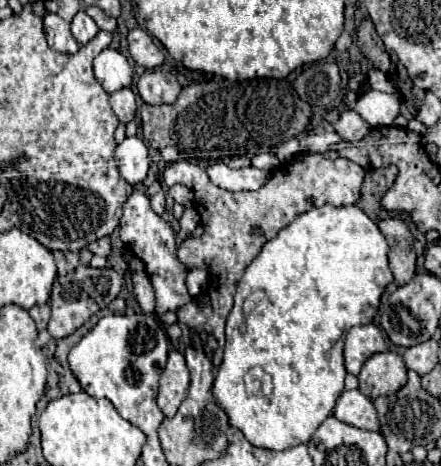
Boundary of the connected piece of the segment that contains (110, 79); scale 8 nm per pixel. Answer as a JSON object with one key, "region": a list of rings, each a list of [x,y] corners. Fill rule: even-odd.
{"region":[[[109,47],[103,49],[93,59],[93,69],[95,69],[95,79],[101,83],[101,87],[107,93],[113,93],[117,89],[131,85],[133,69],[131,69],[127,57],[115,49],[109,49]]]}

